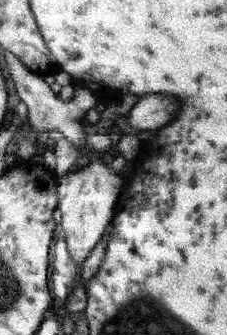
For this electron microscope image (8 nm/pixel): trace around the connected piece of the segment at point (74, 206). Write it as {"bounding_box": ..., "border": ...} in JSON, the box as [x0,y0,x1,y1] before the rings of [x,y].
{"bounding_box":[56,161,124,266],"border":[[[91,161],[80,169],[76,168],[71,173],[59,174],[56,186],[58,196],[58,209],[62,219],[59,229],[64,235],[68,251],[73,262],[81,266],[92,248],[106,233],[112,224],[115,210],[123,193],[124,181],[116,174],[109,163],[104,161]]]}

